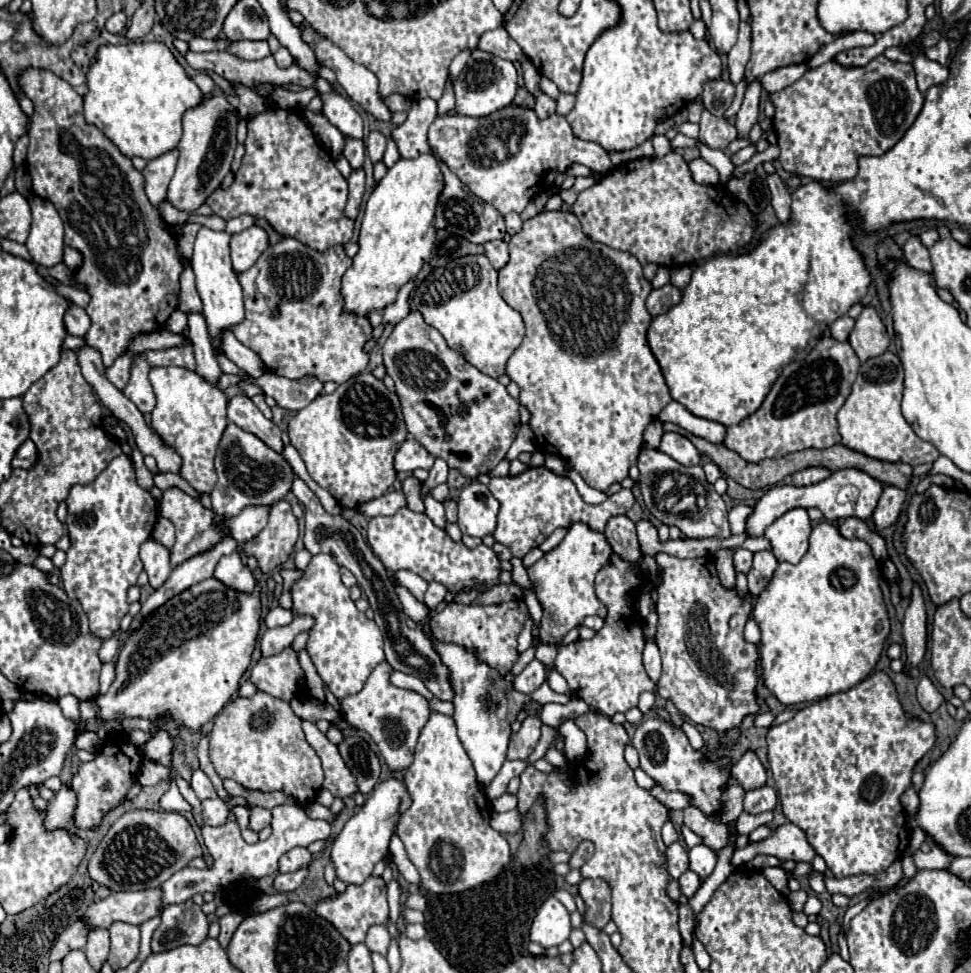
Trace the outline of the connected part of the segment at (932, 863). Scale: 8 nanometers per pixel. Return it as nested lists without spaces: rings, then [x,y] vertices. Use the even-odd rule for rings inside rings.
[[[933,845],[931,853],[925,853],[923,857],[913,857],[917,869],[945,869],[949,861],[951,857],[939,845]]]

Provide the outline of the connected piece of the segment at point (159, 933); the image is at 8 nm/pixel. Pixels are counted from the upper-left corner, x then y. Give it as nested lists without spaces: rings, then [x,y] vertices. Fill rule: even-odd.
[[[193,901],[167,905],[163,907],[161,925],[153,933],[151,949],[153,953],[161,953],[181,945],[199,945],[207,937],[207,927],[207,917]]]

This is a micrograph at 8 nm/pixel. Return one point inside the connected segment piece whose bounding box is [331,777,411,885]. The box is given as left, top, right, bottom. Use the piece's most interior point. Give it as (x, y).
(364, 841)

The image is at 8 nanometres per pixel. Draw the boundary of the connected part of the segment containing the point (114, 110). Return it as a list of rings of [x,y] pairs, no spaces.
[[[127,43],[105,45],[97,53],[97,61],[87,73],[89,93],[85,95],[85,121],[99,127],[125,157],[155,159],[173,151],[181,139],[181,117],[185,111],[195,109],[203,101],[201,89],[187,77],[185,69],[177,63],[173,53],[163,43]]]

